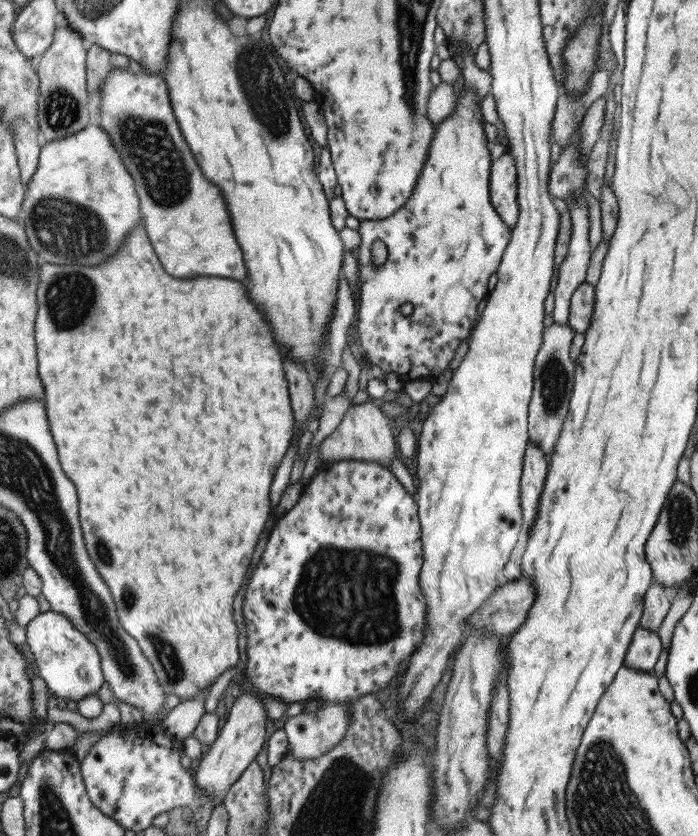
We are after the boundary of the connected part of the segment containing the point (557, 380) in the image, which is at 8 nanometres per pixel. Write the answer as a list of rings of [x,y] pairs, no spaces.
[[[551,323],[543,328],[542,341],[534,356],[532,370],[532,393],[528,402],[528,433],[529,444],[537,445],[549,462],[550,454],[562,430],[563,419],[568,416],[568,402],[574,378],[574,363],[569,359],[569,344],[574,330],[568,325]]]

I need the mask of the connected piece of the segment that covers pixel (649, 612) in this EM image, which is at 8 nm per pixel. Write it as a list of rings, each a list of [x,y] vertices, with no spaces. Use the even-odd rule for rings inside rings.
[[[652,581],[644,592],[643,610],[638,626],[657,632],[657,628],[669,608],[669,592]]]

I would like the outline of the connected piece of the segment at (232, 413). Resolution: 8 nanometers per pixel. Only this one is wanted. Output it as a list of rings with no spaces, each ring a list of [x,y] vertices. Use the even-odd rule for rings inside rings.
[[[142,224],[131,229],[131,234],[127,235],[127,238],[123,240],[121,248],[107,262],[101,262],[97,266],[81,266],[81,264],[75,264],[75,266],[67,266],[67,264],[65,266],[59,266],[59,264],[41,261],[41,264],[38,266],[37,310],[34,320],[37,372],[43,387],[43,400],[45,400],[49,430],[51,430],[51,436],[53,436],[53,442],[55,442],[54,445],[57,448],[56,455],[58,463],[63,468],[63,472],[67,474],[67,478],[75,484],[75,492],[77,492],[77,498],[79,498],[78,516],[83,542],[89,558],[94,562],[95,570],[98,570],[99,576],[107,585],[110,595],[114,600],[119,624],[137,642],[141,654],[150,662],[151,670],[153,670],[153,674],[157,677],[157,682],[163,687],[166,696],[170,694],[177,695],[179,702],[195,700],[194,696],[199,690],[203,690],[206,686],[210,687],[219,675],[225,673],[225,670],[233,668],[239,662],[237,632],[235,622],[233,621],[231,602],[240,587],[241,579],[244,577],[251,554],[255,550],[257,536],[259,536],[259,533],[263,530],[263,526],[265,526],[265,520],[267,520],[271,507],[270,500],[267,498],[267,488],[271,484],[273,470],[277,468],[277,464],[280,463],[279,460],[284,457],[288,449],[289,439],[291,439],[291,433],[294,429],[293,411],[291,410],[288,386],[282,369],[282,359],[278,351],[278,344],[274,341],[268,322],[257,308],[255,308],[255,304],[251,304],[249,295],[245,291],[246,286],[243,282],[236,281],[235,279],[208,276],[183,280],[171,278],[169,274],[163,272],[161,264],[157,262],[154,250],[145,234]]]

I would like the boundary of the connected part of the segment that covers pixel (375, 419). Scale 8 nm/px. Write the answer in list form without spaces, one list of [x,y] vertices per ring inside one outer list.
[[[373,402],[352,403],[335,430],[318,444],[320,460],[327,463],[355,459],[374,462],[390,470],[390,462],[395,458],[391,429],[380,407]]]

